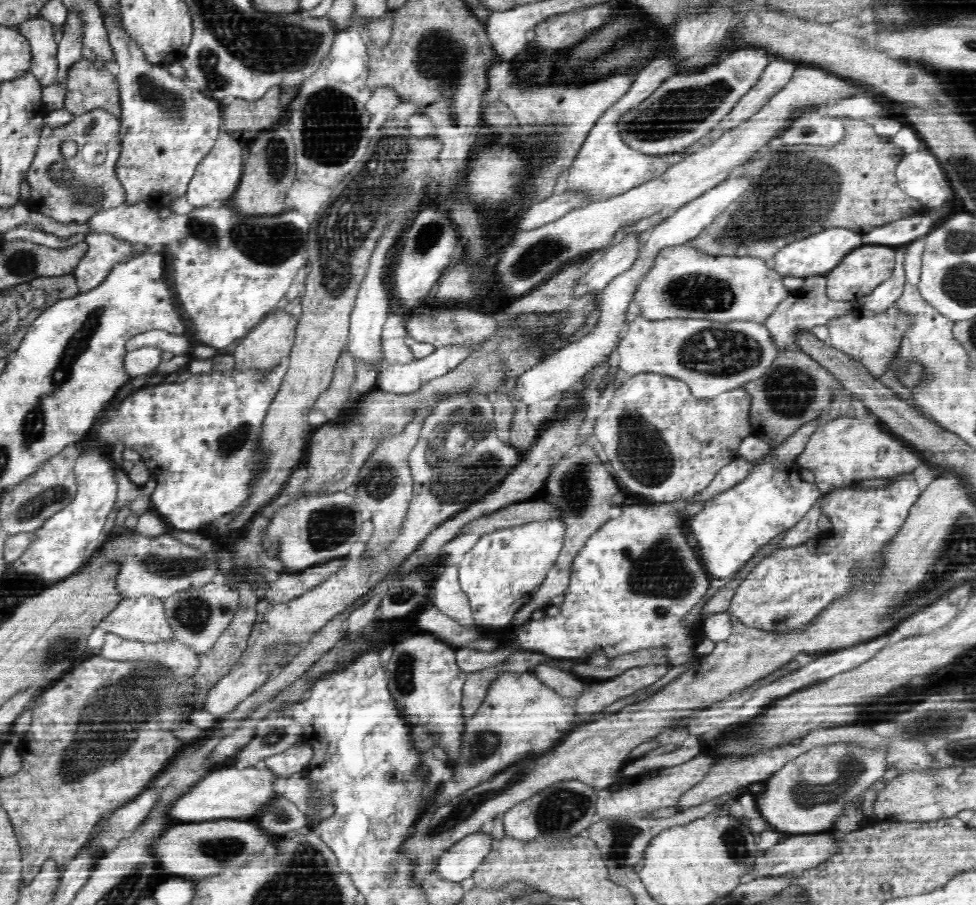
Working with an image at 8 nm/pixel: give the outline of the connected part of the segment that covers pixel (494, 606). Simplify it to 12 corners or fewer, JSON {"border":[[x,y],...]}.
{"border":[[561,519],[482,535],[458,569],[481,630],[509,628],[564,546]]}

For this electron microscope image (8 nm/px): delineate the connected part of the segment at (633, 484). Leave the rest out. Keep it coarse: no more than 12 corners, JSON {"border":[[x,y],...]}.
{"border":[[640,372],[598,416],[617,484],[694,498],[752,435],[743,387]]}

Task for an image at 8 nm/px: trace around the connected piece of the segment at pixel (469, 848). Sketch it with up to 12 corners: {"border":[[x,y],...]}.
{"border":[[472,833],[442,852],[435,873],[471,878],[491,848],[491,836]]}

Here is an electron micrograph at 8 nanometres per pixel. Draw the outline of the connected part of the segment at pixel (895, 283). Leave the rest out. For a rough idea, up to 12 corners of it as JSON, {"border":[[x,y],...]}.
{"border":[[906,248],[895,252],[892,276],[861,298],[862,308],[884,314],[902,296]]}

